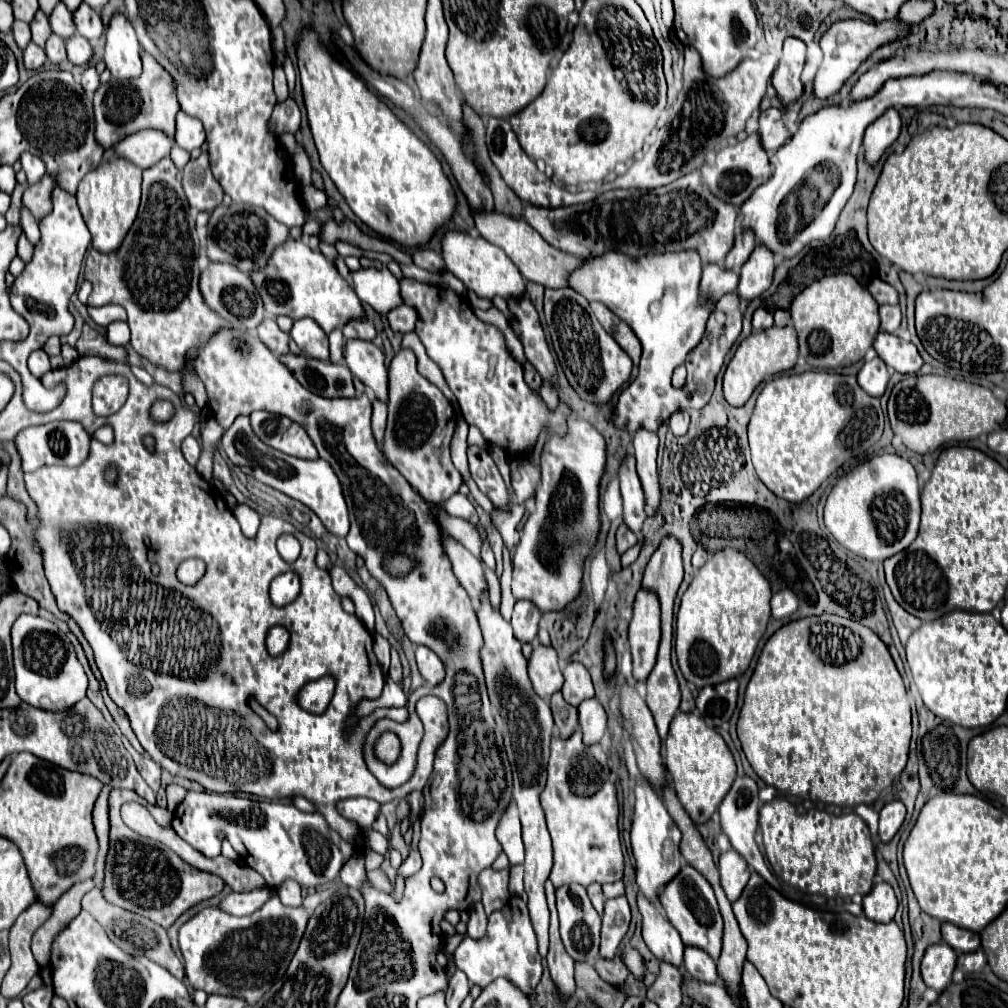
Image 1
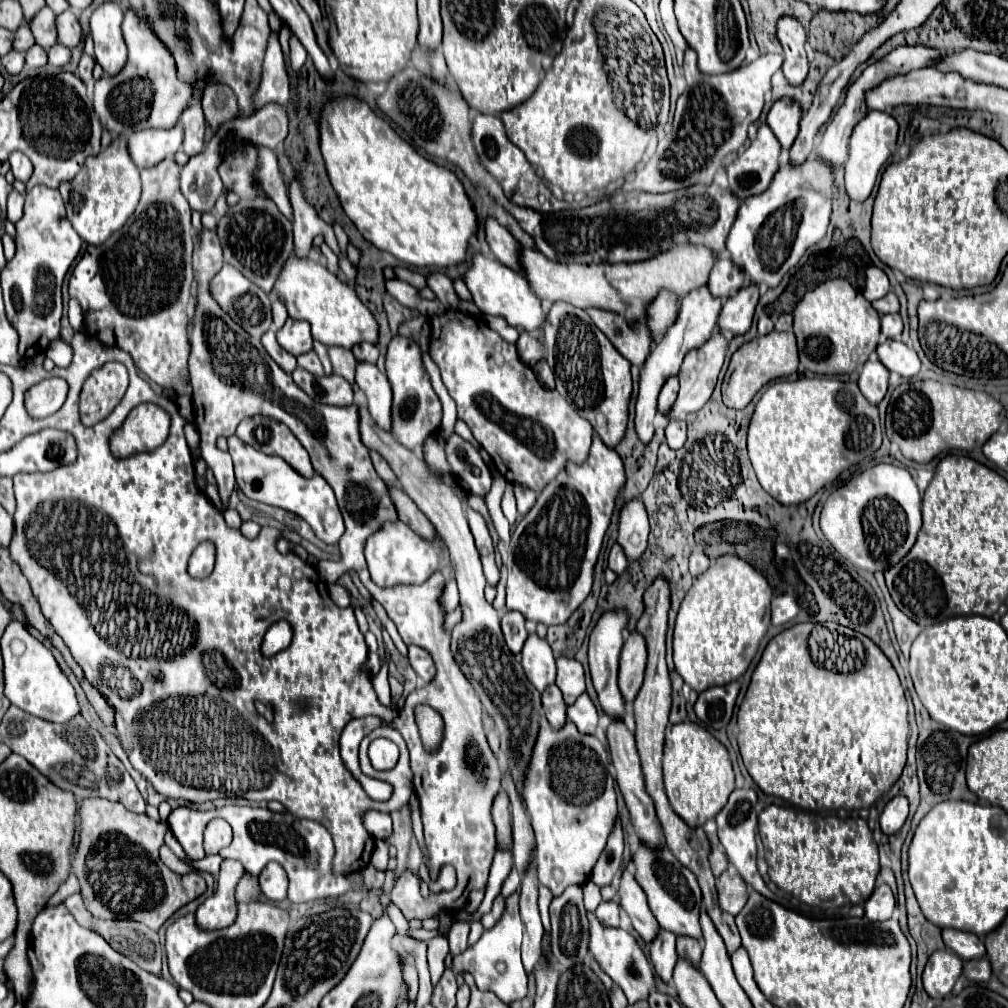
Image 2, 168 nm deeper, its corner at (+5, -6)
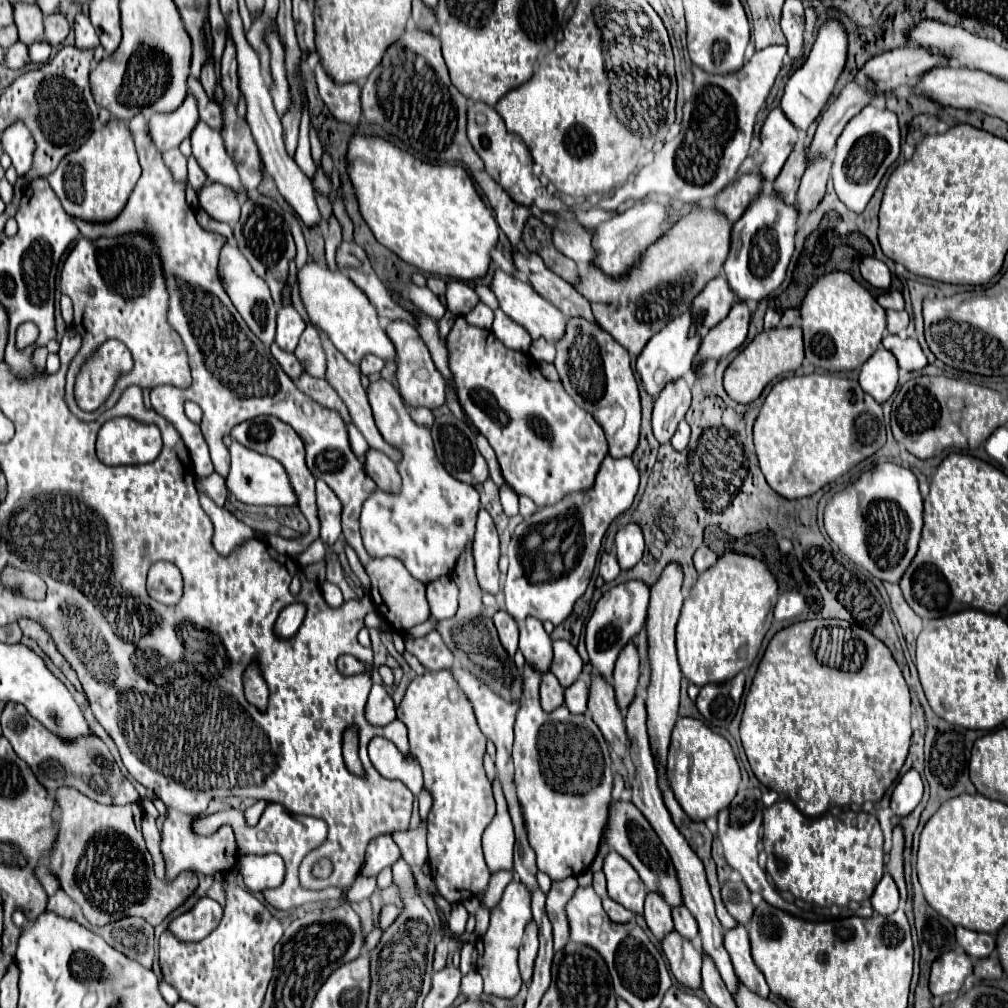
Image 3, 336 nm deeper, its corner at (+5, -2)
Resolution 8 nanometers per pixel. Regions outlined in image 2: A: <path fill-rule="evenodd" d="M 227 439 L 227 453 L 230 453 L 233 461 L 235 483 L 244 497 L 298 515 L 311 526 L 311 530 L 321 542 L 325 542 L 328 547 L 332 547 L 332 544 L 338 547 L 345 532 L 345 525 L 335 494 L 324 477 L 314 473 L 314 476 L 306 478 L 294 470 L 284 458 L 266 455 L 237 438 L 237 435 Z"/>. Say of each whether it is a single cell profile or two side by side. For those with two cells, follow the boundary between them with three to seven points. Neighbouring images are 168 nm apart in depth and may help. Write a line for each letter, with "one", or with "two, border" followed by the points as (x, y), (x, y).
A: one

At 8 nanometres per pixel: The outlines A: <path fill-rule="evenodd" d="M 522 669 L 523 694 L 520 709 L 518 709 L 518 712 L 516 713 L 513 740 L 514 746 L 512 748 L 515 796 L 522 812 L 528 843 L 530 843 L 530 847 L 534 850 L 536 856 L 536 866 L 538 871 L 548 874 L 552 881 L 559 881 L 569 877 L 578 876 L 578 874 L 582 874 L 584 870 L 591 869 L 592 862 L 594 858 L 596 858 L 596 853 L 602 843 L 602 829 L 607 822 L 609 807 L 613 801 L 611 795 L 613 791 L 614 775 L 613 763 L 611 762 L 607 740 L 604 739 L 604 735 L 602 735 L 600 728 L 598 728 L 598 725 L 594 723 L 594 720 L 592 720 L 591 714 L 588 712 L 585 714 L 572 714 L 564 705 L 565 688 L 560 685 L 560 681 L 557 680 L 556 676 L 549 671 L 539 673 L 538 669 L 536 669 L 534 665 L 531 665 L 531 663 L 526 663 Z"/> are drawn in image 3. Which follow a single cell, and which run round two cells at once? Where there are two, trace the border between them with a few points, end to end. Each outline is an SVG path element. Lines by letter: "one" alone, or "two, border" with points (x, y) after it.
A: two, border (541, 673), (538, 687), (540, 705), (546, 711), (552, 711), (563, 705)

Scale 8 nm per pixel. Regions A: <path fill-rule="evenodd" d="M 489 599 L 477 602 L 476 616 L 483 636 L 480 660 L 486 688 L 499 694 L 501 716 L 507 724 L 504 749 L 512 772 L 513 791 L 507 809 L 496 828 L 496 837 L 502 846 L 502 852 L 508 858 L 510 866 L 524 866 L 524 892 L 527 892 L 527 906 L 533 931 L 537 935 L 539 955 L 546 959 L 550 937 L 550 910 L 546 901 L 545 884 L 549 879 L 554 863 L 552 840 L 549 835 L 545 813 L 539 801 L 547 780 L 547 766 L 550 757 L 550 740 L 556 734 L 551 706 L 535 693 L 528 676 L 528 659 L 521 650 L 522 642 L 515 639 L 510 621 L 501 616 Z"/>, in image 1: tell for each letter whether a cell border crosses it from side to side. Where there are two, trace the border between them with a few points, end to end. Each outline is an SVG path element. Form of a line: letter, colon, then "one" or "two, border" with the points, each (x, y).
A: two, border (513, 798), (521, 824), (522, 863)

